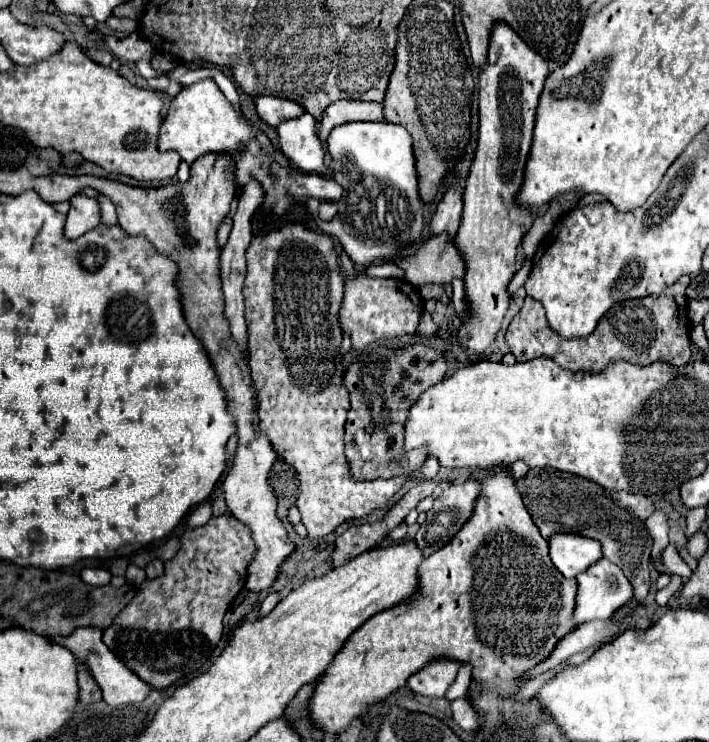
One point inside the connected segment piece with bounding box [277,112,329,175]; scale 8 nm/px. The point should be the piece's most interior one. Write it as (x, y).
(304, 151)

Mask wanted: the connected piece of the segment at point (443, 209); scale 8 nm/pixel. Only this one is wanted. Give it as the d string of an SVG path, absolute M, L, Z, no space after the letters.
M451 187L449 193L445 193L445 197L439 203L437 213L431 219L431 231L433 235L439 235L443 231L449 231L451 237L455 237L457 227L459 227L459 217L461 217L461 209L463 209L463 197L461 197L461 189Z

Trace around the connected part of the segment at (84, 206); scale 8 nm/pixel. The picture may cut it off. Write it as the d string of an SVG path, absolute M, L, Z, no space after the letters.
M75 195L69 203L71 203L71 209L67 213L67 223L65 223L67 239L77 239L101 223L101 209L97 199Z

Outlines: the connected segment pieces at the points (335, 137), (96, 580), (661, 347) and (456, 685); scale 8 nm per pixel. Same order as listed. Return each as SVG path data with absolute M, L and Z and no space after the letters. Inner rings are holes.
M387 121L381 123L343 123L341 127L335 127L327 137L327 151L333 159L333 179L345 189L345 193L355 187L361 177L373 177L373 179L387 179L389 185L405 193L413 213L417 217L423 215L421 209L421 197L419 197L419 181L417 181L417 169L415 169L415 157L413 157L413 139L409 131L401 125L391 125ZM341 159L349 163L349 167L341 167Z
M85 567L83 569L83 581L87 585L93 585L93 587L103 587L111 581L111 573L107 569L97 569L97 567Z
M683 275L669 285L661 295L649 295L641 299L629 299L613 305L597 323L597 329L579 339L565 339L547 325L541 303L525 297L521 311L513 317L505 331L509 351L517 361L531 361L535 357L551 357L557 365L569 371L603 371L613 359L629 359L637 365L649 365L655 361L669 363L673 367L685 367L691 361L689 325L687 325L687 297L685 289L691 277Z
M461 665L459 667L459 673L457 673L457 679L453 681L453 685L445 693L445 697L449 701L453 701L457 697L465 697L467 695L467 689L469 689L469 681L471 681L471 667L469 665Z

